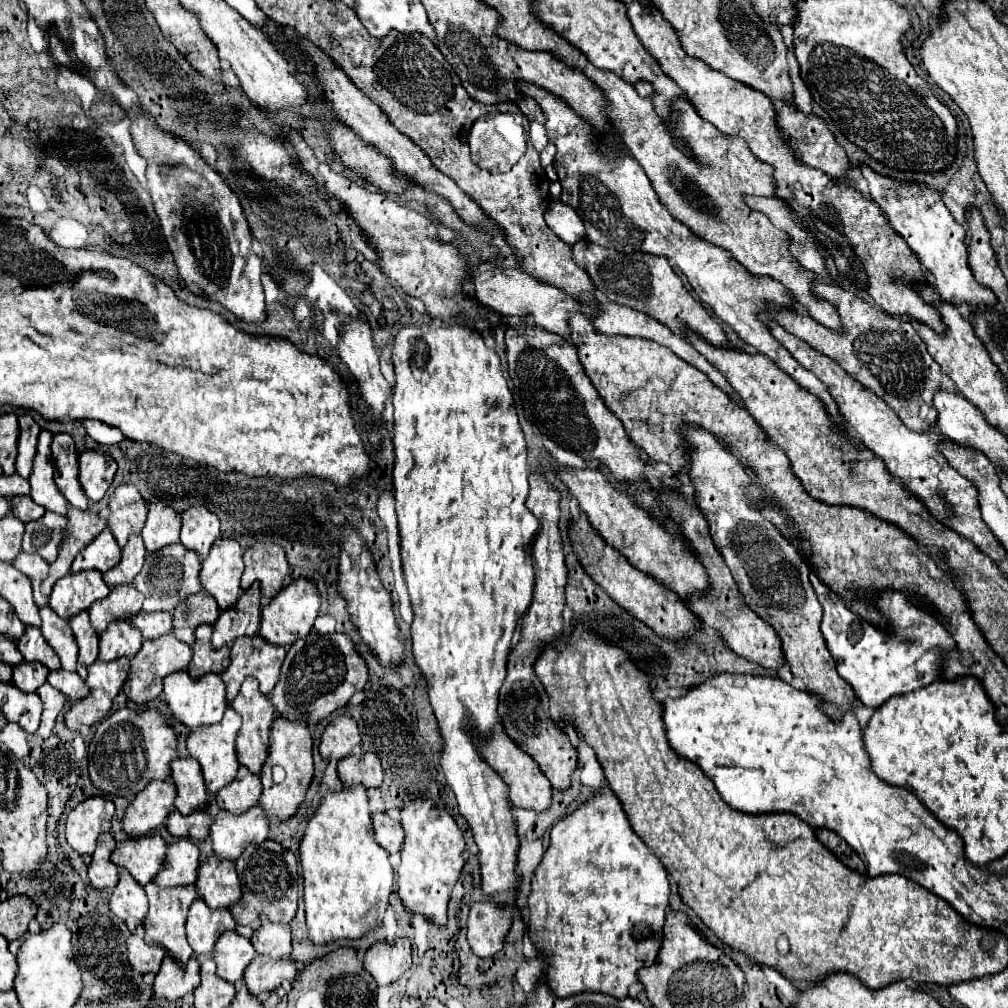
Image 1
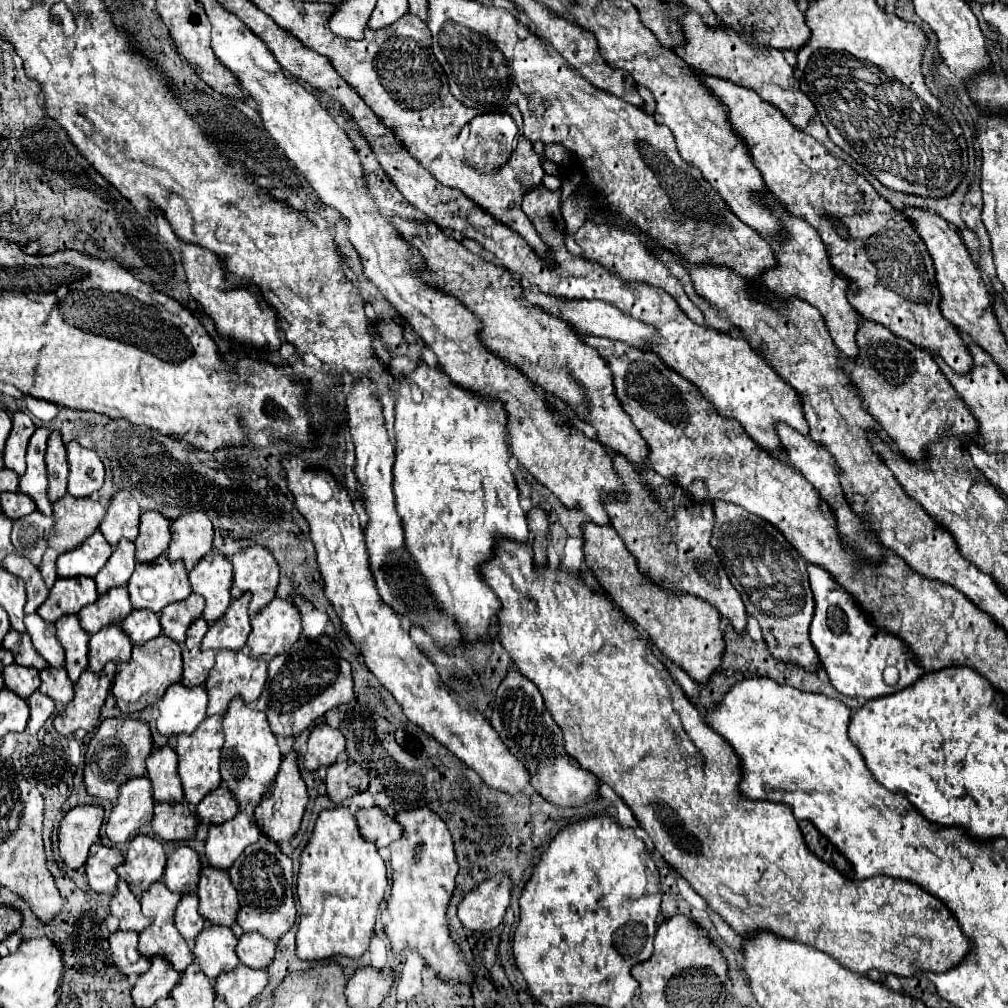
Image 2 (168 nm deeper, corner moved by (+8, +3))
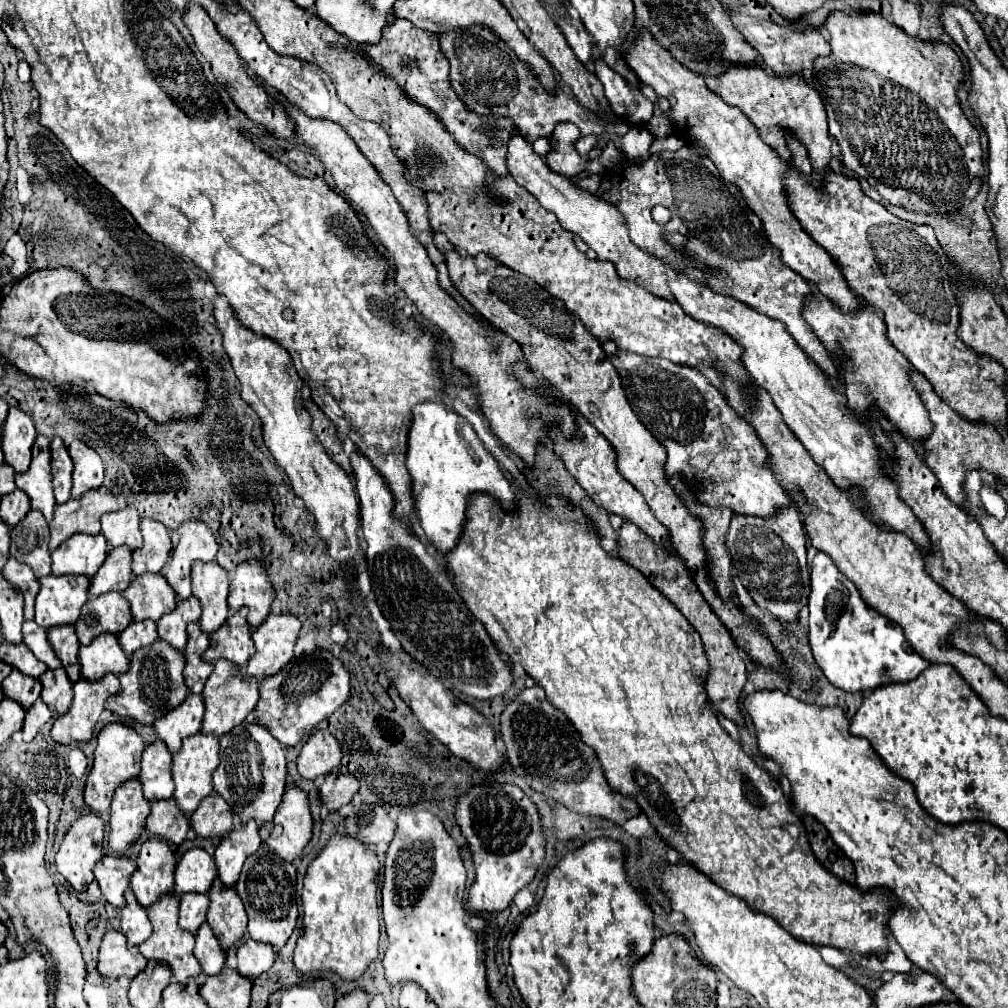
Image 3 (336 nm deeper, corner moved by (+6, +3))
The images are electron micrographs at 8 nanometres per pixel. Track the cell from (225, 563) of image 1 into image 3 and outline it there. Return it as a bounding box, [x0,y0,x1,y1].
[192,562,230,632]

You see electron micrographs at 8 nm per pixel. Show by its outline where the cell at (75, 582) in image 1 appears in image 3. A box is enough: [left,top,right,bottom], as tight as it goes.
[36,576,90,628]

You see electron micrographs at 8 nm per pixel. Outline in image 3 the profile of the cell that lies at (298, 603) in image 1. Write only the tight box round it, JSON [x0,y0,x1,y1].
[246,614,302,678]

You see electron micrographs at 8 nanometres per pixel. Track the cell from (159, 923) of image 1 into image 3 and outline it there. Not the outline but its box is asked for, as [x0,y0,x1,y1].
[140,892,202,982]

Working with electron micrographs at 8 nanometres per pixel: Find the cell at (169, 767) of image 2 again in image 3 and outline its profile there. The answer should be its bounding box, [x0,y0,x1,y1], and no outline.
[138,740,174,802]

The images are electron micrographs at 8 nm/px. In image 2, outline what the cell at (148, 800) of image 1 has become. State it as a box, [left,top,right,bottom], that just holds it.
[106,778,154,844]

